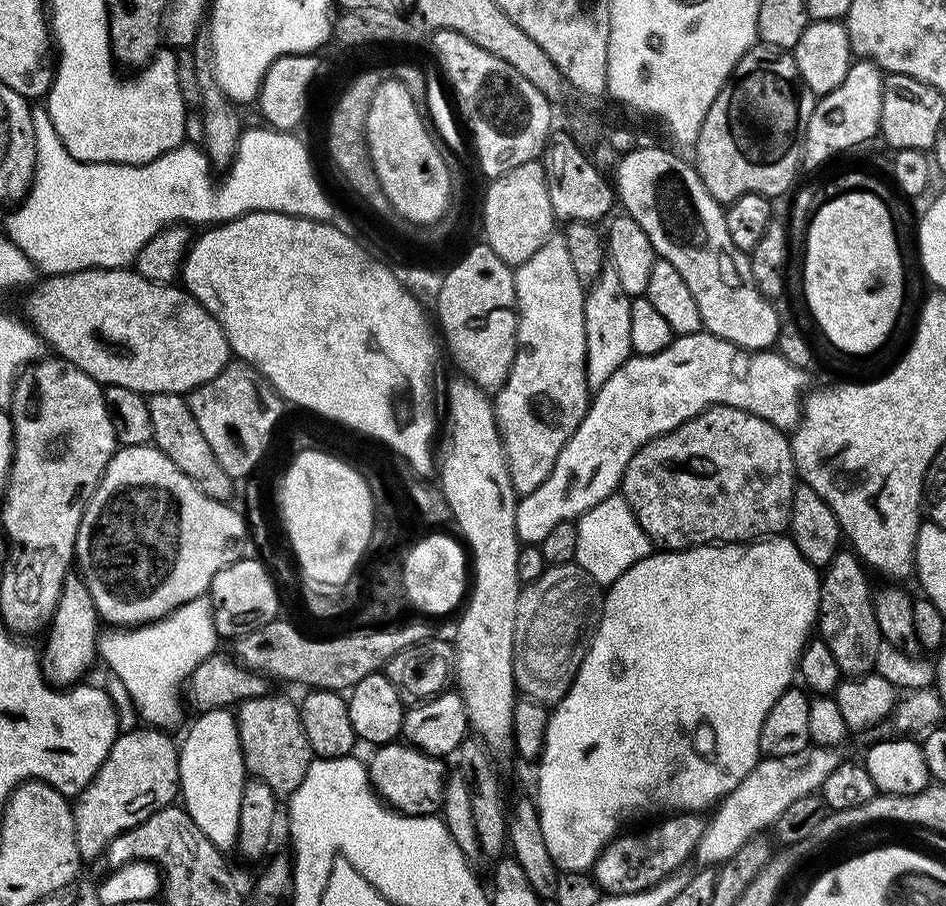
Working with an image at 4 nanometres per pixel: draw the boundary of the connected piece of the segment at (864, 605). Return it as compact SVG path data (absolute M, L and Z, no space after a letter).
M841 550L823 569L820 578L818 636L830 646L830 654L834 654L841 673L848 678L867 676L873 671L881 642L878 618L872 605L874 592L871 587L868 589L867 575L865 565L855 552Z

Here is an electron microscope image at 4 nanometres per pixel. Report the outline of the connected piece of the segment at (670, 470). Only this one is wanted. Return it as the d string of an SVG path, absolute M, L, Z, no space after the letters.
M716 404L713 408L705 408L704 411L698 413L694 418L690 418L672 432L662 434L658 438L646 442L646 446L639 448L634 454L634 458L630 458L630 466L626 466L619 491L622 493L624 501L630 506L634 518L642 526L642 530L648 535L653 545L664 550L679 550L681 548L697 548L700 544L751 542L761 538L779 537L787 529L790 522L790 510L797 483L798 477L792 457L792 441L786 435L785 429L775 428L770 422L766 422L746 410L738 410L734 406L726 406L725 404Z

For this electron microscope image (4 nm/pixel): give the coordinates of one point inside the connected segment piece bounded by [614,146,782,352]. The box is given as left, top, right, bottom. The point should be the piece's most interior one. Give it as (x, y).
(666, 196)

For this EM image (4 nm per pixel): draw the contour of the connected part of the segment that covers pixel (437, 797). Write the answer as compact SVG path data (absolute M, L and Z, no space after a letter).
M393 742L381 744L375 749L372 757L367 757L366 767L368 770L368 781L372 784L372 789L377 796L388 805L394 812L401 816L435 816L444 807L444 791L446 782L450 775L445 761L438 756L426 754L422 749L416 748L407 742Z

